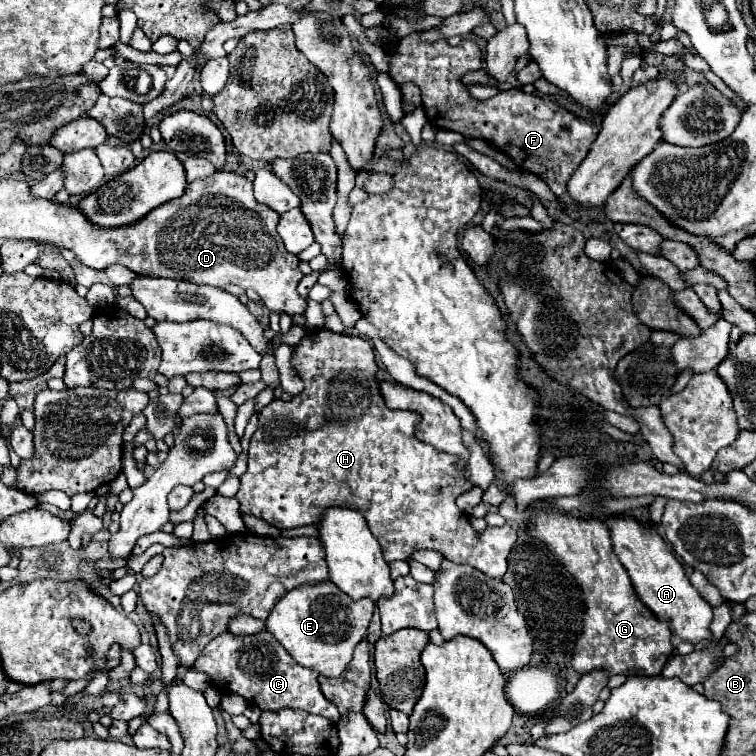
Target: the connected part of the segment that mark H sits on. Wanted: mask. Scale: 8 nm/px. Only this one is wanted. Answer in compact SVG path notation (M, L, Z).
M318 330L306 334L292 352L292 366L304 382L304 392L288 402L272 400L260 412L260 424L250 440L248 470L242 474L238 490L238 502L242 514L252 514L268 524L286 530L308 524L318 524L324 510L330 506L342 506L358 510L376 540L382 546L384 560L410 560L414 550L430 548L456 564L470 564L490 578L502 578L506 574L506 560L516 542L516 530L506 524L502 528L486 528L480 536L470 522L462 522L462 512L456 506L456 498L470 490L470 474L464 468L454 466L456 458L444 454L430 444L414 438L414 414L408 410L392 412L384 406L378 384L370 378L366 384L356 380L354 372L336 372L336 364L356 364L358 344L366 340L358 336L344 336L330 330Z

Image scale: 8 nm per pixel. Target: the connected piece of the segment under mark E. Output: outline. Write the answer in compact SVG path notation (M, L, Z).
M332 582L308 584L294 588L280 598L266 620L266 630L276 636L300 666L312 668L328 678L338 678L352 660L356 644L366 636L372 612L372 600L364 598L354 602Z

